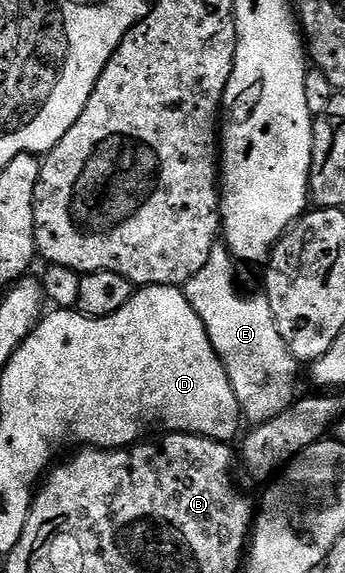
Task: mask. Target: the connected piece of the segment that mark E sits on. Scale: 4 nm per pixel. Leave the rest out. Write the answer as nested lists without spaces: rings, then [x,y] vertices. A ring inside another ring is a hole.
[[[216,245],[209,253],[209,261],[205,261],[197,277],[186,283],[185,290],[189,305],[201,317],[209,341],[226,367],[244,420],[259,426],[279,416],[294,402],[299,362],[289,353],[281,333],[277,333],[277,321],[266,294],[246,295],[235,284],[235,267],[236,260],[226,246]]]

